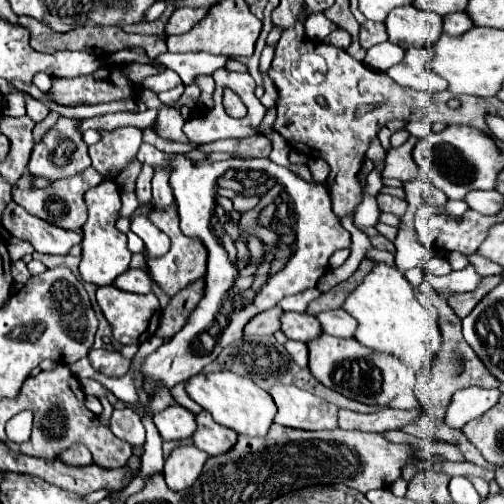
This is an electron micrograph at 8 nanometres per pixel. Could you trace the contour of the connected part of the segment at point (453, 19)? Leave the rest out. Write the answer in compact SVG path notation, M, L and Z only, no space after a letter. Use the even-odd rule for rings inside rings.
M459 11L459 13L455 13L455 15L447 15L447 17L443 17L443 31L447 33L447 35L463 35L465 31L469 31L473 27L473 23L471 23L471 19L469 19L469 15L463 11Z

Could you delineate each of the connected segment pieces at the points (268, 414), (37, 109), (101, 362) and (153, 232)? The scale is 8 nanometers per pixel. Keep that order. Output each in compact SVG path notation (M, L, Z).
M213 371L195 375L185 383L185 391L195 403L199 403L205 411L209 411L217 423L237 431L239 435L249 435L249 437L267 435L273 417L277 413L277 407L267 391L257 387L251 379L235 375L231 371Z
M25 95L25 97L27 97L27 115L29 115L35 123L43 121L43 119L51 113L51 109L49 109L45 103L41 103L41 101L33 99L31 95Z
M95 349L89 353L89 361L91 365L109 375L109 377L119 377L119 375L125 375L127 373L127 367L129 367L129 361L117 353L117 351L107 351L107 349Z
M143 213L133 217L133 221L131 221L131 231L137 233L137 235L145 241L149 255L165 255L165 253L171 249L169 237L167 237L159 227L155 227L155 225L147 219L147 215L143 215Z

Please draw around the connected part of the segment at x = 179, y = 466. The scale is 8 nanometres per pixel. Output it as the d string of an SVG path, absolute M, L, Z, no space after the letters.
M193 445L175 447L171 451L171 455L167 457L165 469L163 469L167 485L173 491L181 491L181 489L191 487L197 481L207 457L209 457L207 453L203 453L201 449L197 449Z

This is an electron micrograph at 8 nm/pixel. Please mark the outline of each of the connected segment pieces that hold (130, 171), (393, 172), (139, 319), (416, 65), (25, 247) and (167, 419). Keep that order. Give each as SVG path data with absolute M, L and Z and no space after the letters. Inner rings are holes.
M133 159L117 177L115 183L121 187L121 191L135 191L135 179L141 171L141 163L137 159Z
M409 137L401 147L389 149L385 157L385 167L381 177L395 177L399 181L411 181L417 177L417 165L411 157L411 151L419 139Z
M111 287L97 289L97 303L111 323L115 337L119 343L141 343L147 333L151 335L159 327L161 307L153 293L137 295L125 293Z
M411 47L405 51L401 65L393 65L391 69L387 69L387 75L399 85L417 91L433 93L447 89L447 81L429 69L429 61L431 51L427 47Z
M11 237L11 239L9 239L7 249L9 249L9 257L11 257L11 261L17 261L17 259L21 259L23 255L33 253L33 247L31 247L29 243L19 241L19 239L15 239L15 237Z
M169 405L161 413L157 413L153 417L153 423L159 429L161 437L167 439L167 441L171 441L171 439L187 439L197 429L195 415L191 411L179 407L179 405Z

